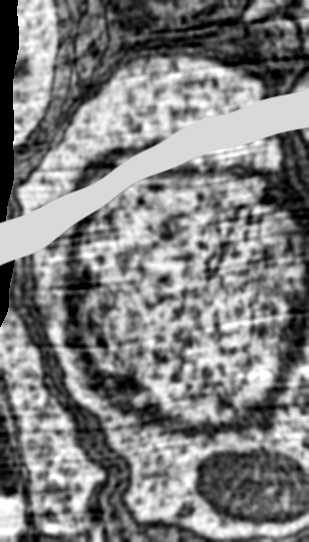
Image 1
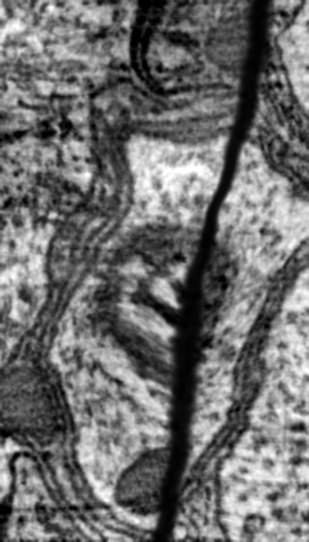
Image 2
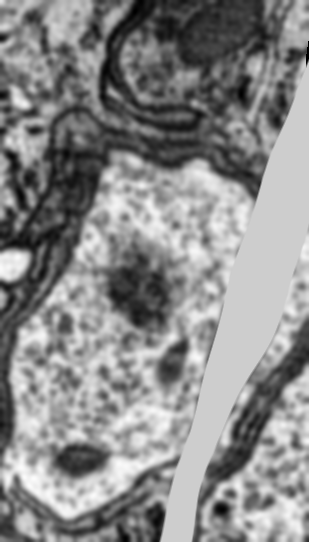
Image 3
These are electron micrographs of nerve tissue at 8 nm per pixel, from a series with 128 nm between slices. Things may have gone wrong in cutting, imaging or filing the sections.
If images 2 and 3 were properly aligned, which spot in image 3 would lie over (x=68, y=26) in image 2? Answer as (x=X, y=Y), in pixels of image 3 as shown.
(x=40, y=33)

